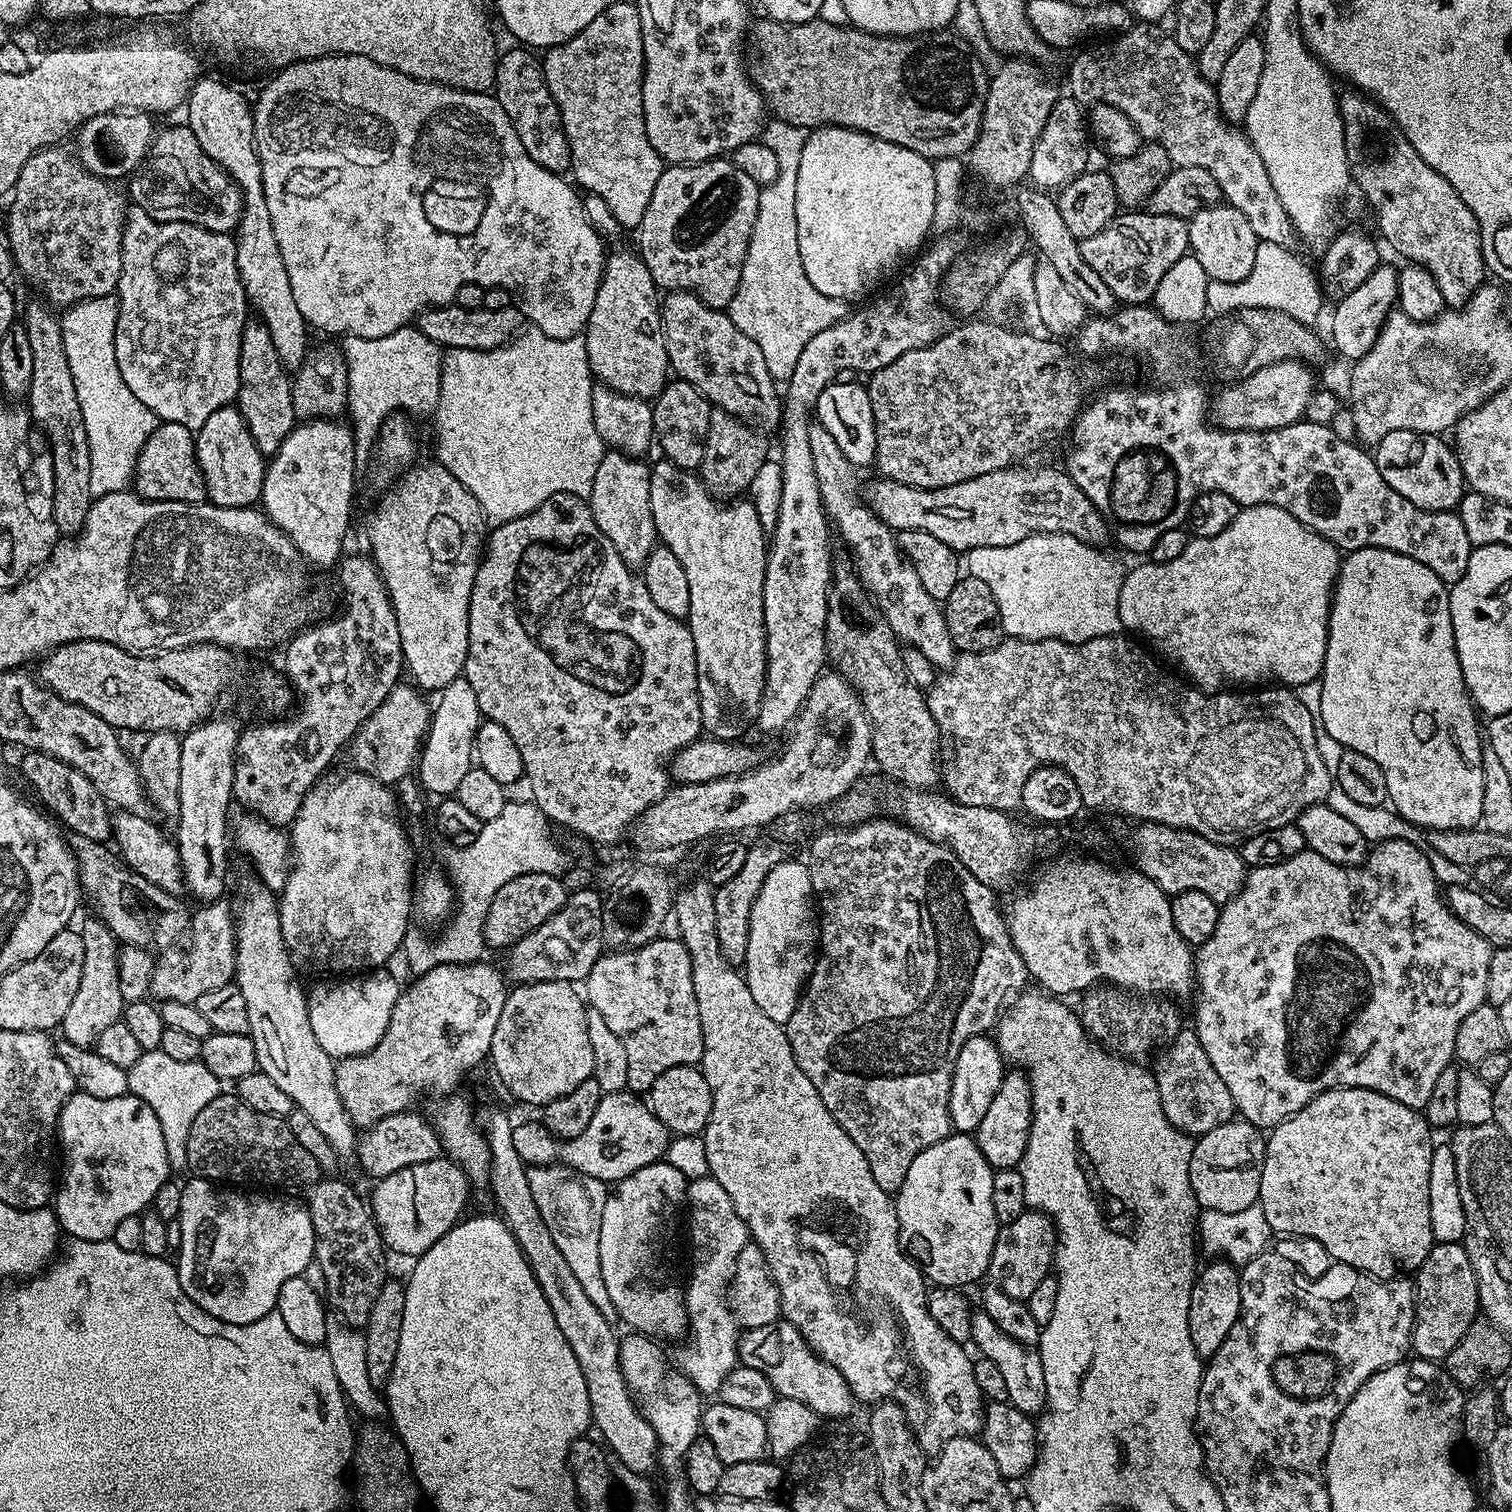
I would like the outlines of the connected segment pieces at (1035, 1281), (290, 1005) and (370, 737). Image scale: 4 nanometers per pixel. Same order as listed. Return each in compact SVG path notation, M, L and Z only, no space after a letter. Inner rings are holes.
M1026 1210L1018 1218L1014 1218L1014 1222L1003 1225L1000 1233L996 1235L987 1275L992 1276L991 1283L1001 1288L1006 1294L1010 1294L1010 1298L1018 1298L1027 1302L1030 1294L1034 1294L1035 1288L1041 1284L1042 1278L1046 1278L1053 1271L1055 1259L1056 1223L1045 1212Z
M258 878L251 879L252 880L244 880L241 882L240 897L234 900L234 919L236 921L236 975L234 977L234 983L242 990L242 998L246 998L246 1014L250 1014L250 1030L248 1031L248 1035L252 1037L252 1041L256 1047L256 1062L259 1071L270 1074L270 1079L277 1083L286 1094L290 1094L293 1105L302 1109L306 1114L310 1114L310 1120L314 1122L314 1126L318 1126L318 1130L322 1130L322 1134L326 1136L326 1142L330 1142L330 1146L334 1146L337 1153L351 1153L356 1146L358 1129L356 1125L352 1123L352 1119L346 1114L346 1110L342 1106L342 1098L338 1098L338 1090L336 1089L336 1064L334 1063L333 1057L328 1056L326 1050L322 1050L322 1046L318 1046L318 1038L314 1038L314 1030L310 1030L310 1014L308 1013L306 988L300 985L300 980L296 977L296 971L298 971L297 965L294 963L292 956L288 953L288 947L282 938L277 893L271 892Z
M404 687L392 688L382 706L378 706L378 710L374 710L368 721L360 725L360 731L350 741L351 767L357 772L367 772L389 786L396 786L408 771L411 773L417 767L418 757L428 734L429 702L427 704L423 700L425 697L415 687Z

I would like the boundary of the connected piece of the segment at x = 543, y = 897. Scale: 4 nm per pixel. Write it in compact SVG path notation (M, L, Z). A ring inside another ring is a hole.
M536 873L524 874L506 882L490 902L489 914L484 924L485 945L489 949L511 949L512 945L526 938L526 934L538 930L538 926L542 926L550 917L558 914L558 910L564 908L570 895L570 888L563 882L559 876Z

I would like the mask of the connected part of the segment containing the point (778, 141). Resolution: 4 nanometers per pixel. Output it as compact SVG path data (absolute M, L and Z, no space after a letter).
M775 118L769 119L762 129L762 141L778 161L778 174L772 182L760 189L758 218L754 218L754 230L746 250L742 278L726 309L734 326L738 326L738 330L742 330L742 334L746 334L746 338L752 339L758 345L758 350L762 350L762 358L766 358L766 370L770 370L773 380L777 382L786 382L790 374L794 374L798 357L806 347L806 342L814 338L814 334L826 330L826 326L834 326L834 322L845 320L850 311L845 301L818 294L818 290L810 286L810 278L806 278L806 270L802 270L802 254L798 254L798 218L794 214L794 193L798 191L798 162L802 162L802 146L806 146L808 133L807 128L799 128Z

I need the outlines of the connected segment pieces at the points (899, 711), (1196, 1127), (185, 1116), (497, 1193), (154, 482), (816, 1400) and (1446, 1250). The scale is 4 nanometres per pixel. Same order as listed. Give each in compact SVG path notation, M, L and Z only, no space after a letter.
M845 564L835 565L828 593L827 659L860 695L862 706L872 723L874 764L905 788L935 789L942 780L941 765L936 765L940 740L942 744L941 730L930 714L925 693L914 686L914 682L910 682L910 674L906 674L901 645L886 618L864 591L860 577Z
M1181 1027L1176 1039L1161 1052L1164 1053L1157 1058L1156 1068L1154 1067L1156 1089L1166 1118L1178 1131L1198 1138L1214 1130L1214 1126L1222 1126L1222 1122L1233 1119L1230 1090L1226 1090L1226 1082L1222 1082L1218 1070L1214 1070L1210 1063L1210 1058L1206 1058L1206 1050L1202 1050L1202 1042L1198 1042L1191 1027Z
M159 1049L143 1051L138 1062L127 1069L128 1092L142 1098L158 1115L162 1134L166 1141L168 1167L171 1173L188 1168L186 1142L190 1126L198 1114L220 1094L222 1084L200 1061L181 1062L167 1057Z
M500 1112L489 1118L488 1128L486 1124L492 1155L490 1189L492 1188L492 1194L500 1206L499 1215L528 1259L528 1265L532 1268L542 1294L546 1294L550 1302L550 1310L554 1310L554 1322L558 1322L558 1330L566 1334L566 1342L570 1342L570 1350L574 1350L578 1366L582 1366L582 1378L586 1378L586 1390L592 1407L592 1424L604 1435L603 1443L610 1449L611 1455L630 1470L641 1474L652 1474L652 1471L655 1473L658 1468L656 1431L640 1413L636 1397L632 1395L622 1374L621 1337L616 1336L617 1329L614 1325L602 1318L602 1310L598 1310L598 1306L590 1302L586 1290L582 1290L578 1278L566 1263L562 1250L558 1250L554 1243L546 1222L542 1222L542 1214L534 1203L534 1194L530 1194L528 1168L524 1160L518 1158L518 1150L514 1150L513 1127L513 1121L508 1121Z
M178 422L157 423L154 434L146 438L136 460L134 491L144 500L173 500L187 504L201 503L208 488L196 457L196 438L193 429L178 426Z
M780 1322L747 1329L738 1340L738 1360L743 1367L766 1374L783 1399L802 1402L821 1418L848 1416L852 1412L854 1397L842 1374L808 1345L793 1324Z
M1433 1243L1430 1254L1414 1273L1416 1285L1416 1321L1412 1331L1411 1351L1421 1360L1442 1362L1466 1338L1466 1330L1481 1311L1478 1278L1470 1266L1470 1254L1463 1243Z

